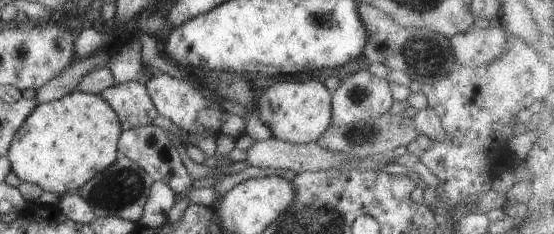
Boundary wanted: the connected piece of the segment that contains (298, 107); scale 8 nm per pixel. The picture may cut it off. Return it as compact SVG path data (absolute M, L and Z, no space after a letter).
M320 82L272 83L268 90L258 94L258 118L268 126L272 137L287 143L309 143L315 140L330 124L330 92Z

